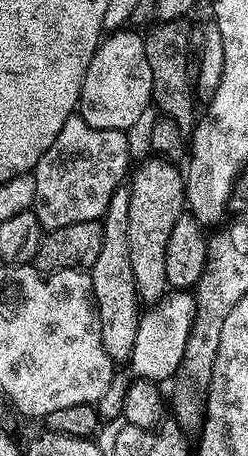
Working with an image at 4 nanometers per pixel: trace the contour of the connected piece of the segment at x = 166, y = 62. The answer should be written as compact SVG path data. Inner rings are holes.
M185 19L169 20L163 24L155 24L145 33L148 66L152 66L152 100L163 117L187 134L193 133L196 123L194 104L196 97L192 87L192 44L190 48L190 28Z

